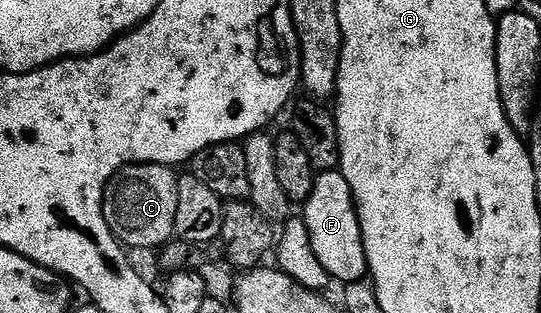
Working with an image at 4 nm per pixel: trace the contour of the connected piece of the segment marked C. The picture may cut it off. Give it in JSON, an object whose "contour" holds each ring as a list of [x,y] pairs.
{"contour":[[[136,163],[129,167],[122,167],[113,176],[109,189],[103,192],[103,212],[105,221],[111,225],[111,230],[118,237],[124,248],[155,247],[162,248],[172,241],[177,221],[177,189],[179,175],[172,168],[162,167],[160,163]]]}

